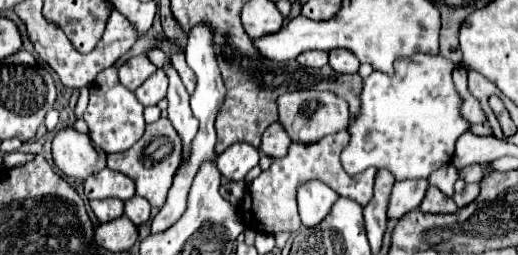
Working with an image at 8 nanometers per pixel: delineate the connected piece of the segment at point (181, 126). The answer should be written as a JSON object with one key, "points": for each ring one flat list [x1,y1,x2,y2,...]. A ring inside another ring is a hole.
{"points":[[173,68,165,70,169,76,169,90,167,90,167,112,169,112,169,120,173,124,173,128,177,130,181,142,183,142,183,158,181,164,185,164,185,160,189,160,189,144,193,142,193,136,197,134,197,118,193,116,191,108,189,108,189,94,179,78,179,74]]}

